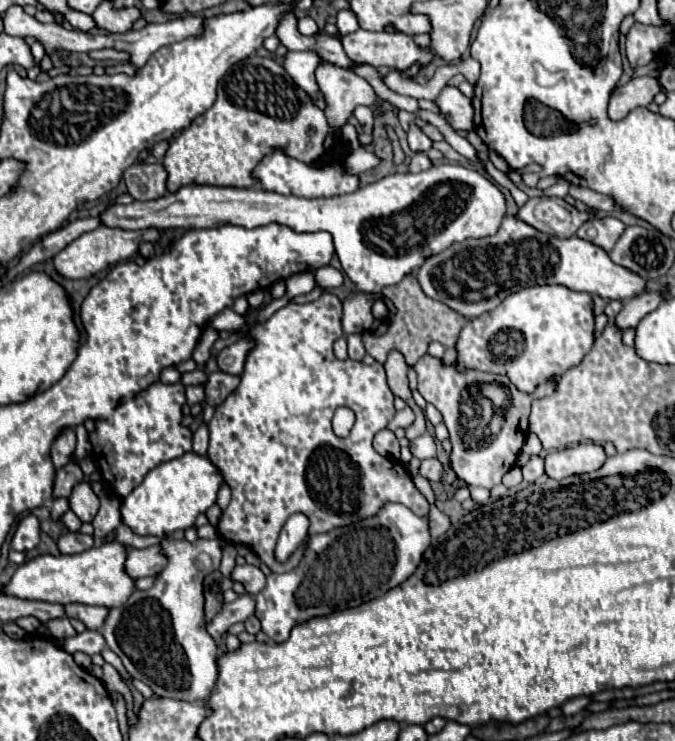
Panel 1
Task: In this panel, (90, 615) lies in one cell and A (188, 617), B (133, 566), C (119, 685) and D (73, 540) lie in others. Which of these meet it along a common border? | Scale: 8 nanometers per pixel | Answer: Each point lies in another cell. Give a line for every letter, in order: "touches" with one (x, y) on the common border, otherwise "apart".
A: touches (104, 619)
B: apart
C: apart
D: apart

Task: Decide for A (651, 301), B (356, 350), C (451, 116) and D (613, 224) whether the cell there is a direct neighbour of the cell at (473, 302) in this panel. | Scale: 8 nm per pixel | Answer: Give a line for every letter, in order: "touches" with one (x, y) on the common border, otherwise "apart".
A: touches (634, 296)
B: apart
C: apart
D: touches (595, 244)

